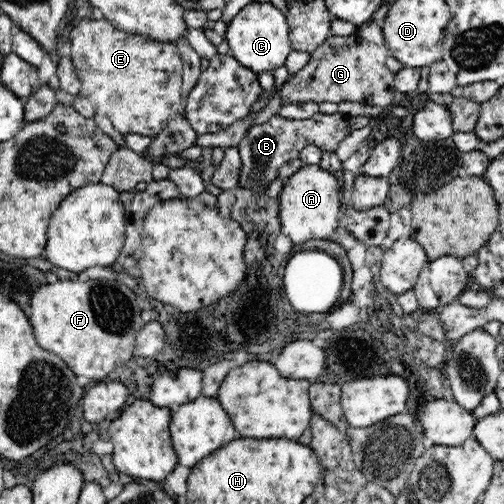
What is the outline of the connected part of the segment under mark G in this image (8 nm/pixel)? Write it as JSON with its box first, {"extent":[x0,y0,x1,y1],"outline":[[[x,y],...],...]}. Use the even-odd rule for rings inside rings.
{"extent":[278,20,398,108],"outline":[[[370,20],[356,26],[356,30],[347,36],[331,34],[322,46],[308,56],[308,62],[287,78],[278,90],[281,98],[280,108],[287,104],[303,102],[359,102],[373,107],[389,106],[398,92],[395,88],[395,74],[386,67],[386,58],[390,56],[383,28]]]}

